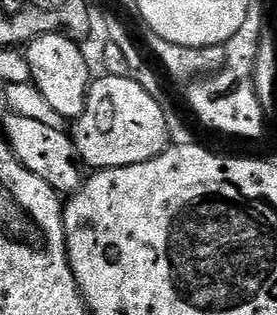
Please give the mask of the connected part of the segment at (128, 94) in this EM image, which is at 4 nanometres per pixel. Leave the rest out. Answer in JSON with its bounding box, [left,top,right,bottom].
[71,74,170,168]

